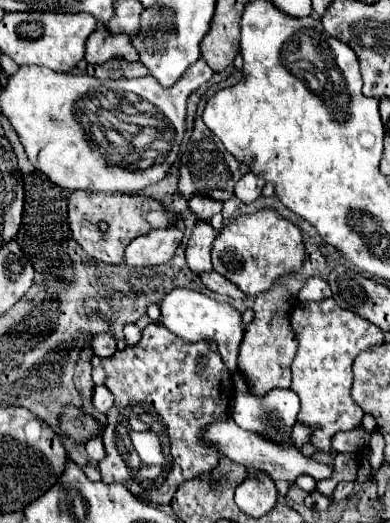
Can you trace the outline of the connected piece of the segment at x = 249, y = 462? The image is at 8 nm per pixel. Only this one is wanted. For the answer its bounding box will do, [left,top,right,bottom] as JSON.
[202,419,334,495]

